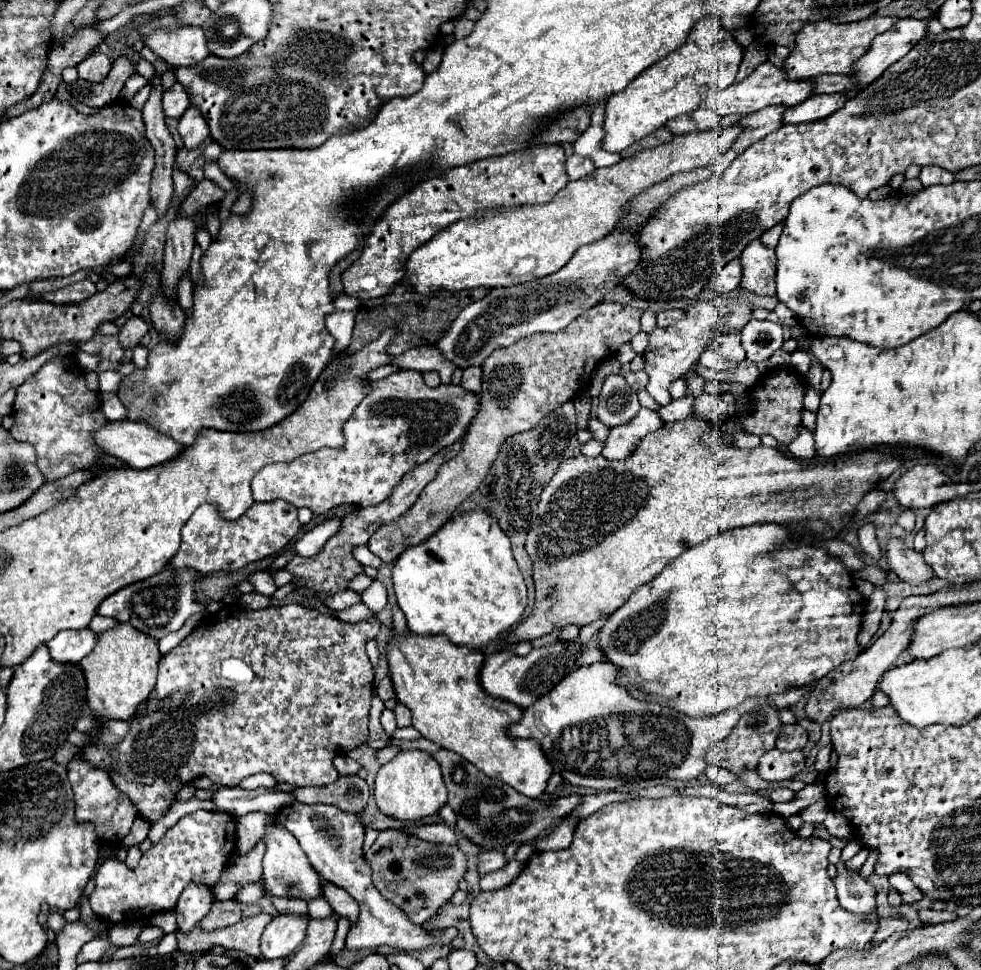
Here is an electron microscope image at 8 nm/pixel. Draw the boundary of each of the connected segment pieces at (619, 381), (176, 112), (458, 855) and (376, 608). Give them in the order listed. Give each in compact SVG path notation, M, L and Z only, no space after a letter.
M612 374L604 380L598 396L598 418L610 428L628 424L640 410L636 390L626 382L622 374Z
M174 84L174 86L172 86L170 90L166 90L164 96L162 96L164 116L180 118L188 106L190 106L190 98L188 98L186 90L184 90L180 84Z
M388 830L380 832L378 840L366 852L366 860L372 868L372 882L376 890L394 906L404 910L416 924L424 924L430 916L444 906L458 890L458 882L464 878L468 864L466 854L458 846L430 844L416 836Z
M372 580L372 584L360 592L360 600L372 610L372 612L380 612L386 604L388 604L388 598L386 598L386 588L378 582L378 580Z

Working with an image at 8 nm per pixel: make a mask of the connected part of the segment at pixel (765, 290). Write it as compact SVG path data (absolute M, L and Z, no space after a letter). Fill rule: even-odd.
M760 240L750 242L742 256L742 288L758 296L776 296L776 252Z

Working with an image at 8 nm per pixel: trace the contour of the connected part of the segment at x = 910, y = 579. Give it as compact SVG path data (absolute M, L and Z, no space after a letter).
M890 540L886 556L890 570L896 572L898 578L908 584L922 584L934 578L934 570L924 562L924 556L916 550L906 548L902 540Z

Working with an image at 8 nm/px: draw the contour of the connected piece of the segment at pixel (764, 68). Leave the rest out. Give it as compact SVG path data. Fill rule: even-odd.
M766 60L760 66L756 66L756 70L746 80L732 84L730 88L726 88L722 92L708 90L704 102L722 116L726 116L726 114L744 114L746 116L746 114L752 114L752 112L768 108L768 106L796 106L812 94L814 94L814 82L812 80L788 78L788 74L782 68L776 68L772 62Z

